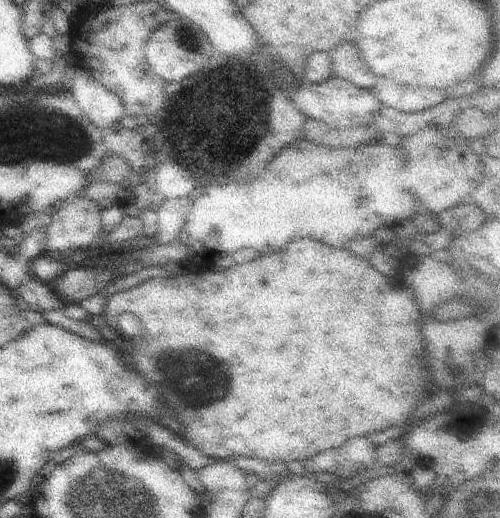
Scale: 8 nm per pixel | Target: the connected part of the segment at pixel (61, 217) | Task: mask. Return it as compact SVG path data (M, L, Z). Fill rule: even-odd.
M75 195L67 199L47 226L48 254L65 250L88 249L103 233L102 212L96 200Z

